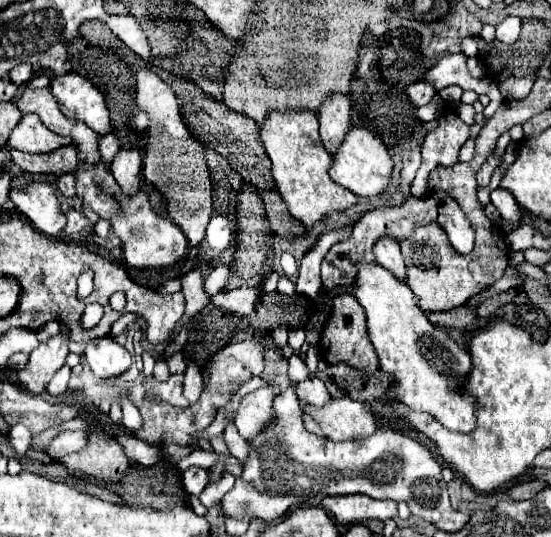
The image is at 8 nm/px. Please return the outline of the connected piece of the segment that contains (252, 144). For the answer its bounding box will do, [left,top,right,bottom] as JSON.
[178,86,274,190]

